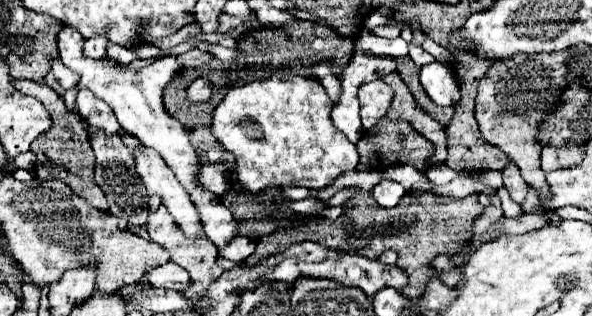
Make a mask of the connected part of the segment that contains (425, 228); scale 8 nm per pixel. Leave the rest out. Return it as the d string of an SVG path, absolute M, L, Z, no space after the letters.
M415 193L415 195L407 195L403 197L403 201L395 207L395 209L383 209L383 207L375 207L375 201L365 201L367 195L363 197L355 197L353 201L353 207L355 205L361 205L361 203L373 203L373 219L371 219L371 225L369 227L363 227L363 229L349 229L347 233L343 233L343 221L341 219L335 219L335 221L329 221L329 219L319 219L319 221L307 221L307 223L301 223L301 225L295 225L295 227L281 227L277 231L273 231L271 235L265 235L257 241L257 249L255 253L247 259L247 263L251 267L259 265L261 259L265 257L271 257L271 255L277 255L281 251L287 251L291 245L295 243L301 243L301 241L315 241L319 245L325 245L327 249L335 249L335 251L347 251L349 255L363 255L367 259L379 259L379 255L387 249L393 249L397 251L397 267L409 267L409 289L405 289L405 297L407 299L419 299L423 297L425 293L425 287L429 283L429 279L433 275L437 275L437 279L447 285L447 287L457 287L459 279L461 279L461 269L453 269L449 273L443 273L443 271L435 271L433 269L433 259L437 255L455 255L459 253L465 245L469 245L473 241L473 221L479 217L479 215L469 215L469 197L463 197L463 199L451 199L451 197L439 197L439 195L433 195L433 193Z

